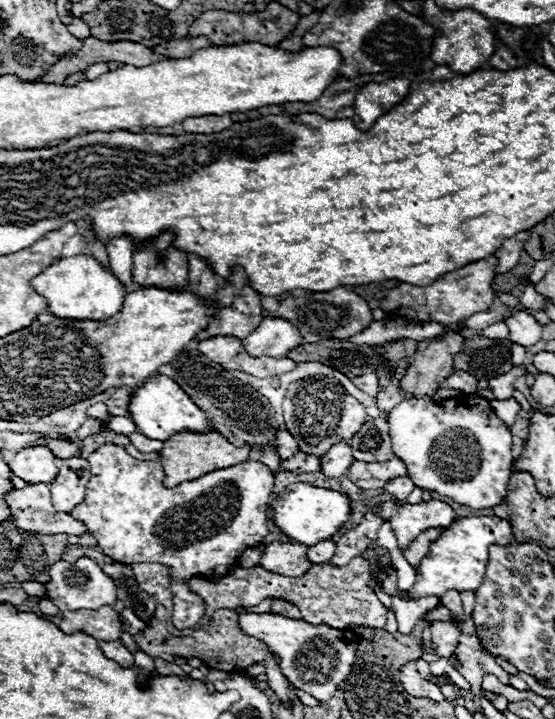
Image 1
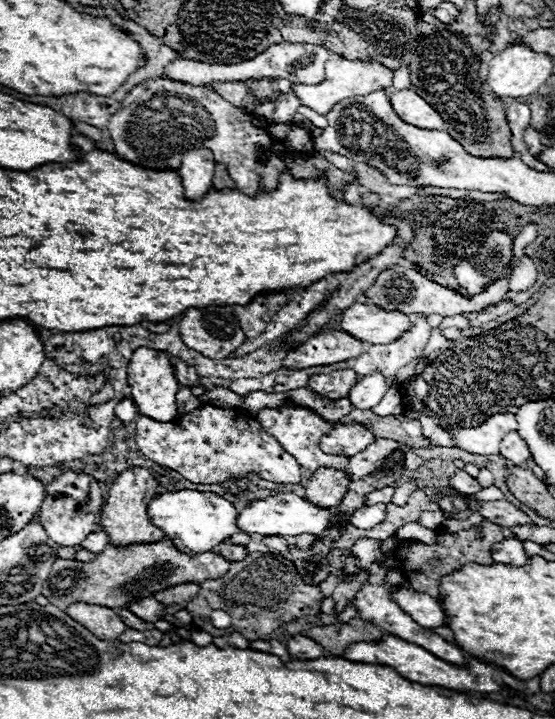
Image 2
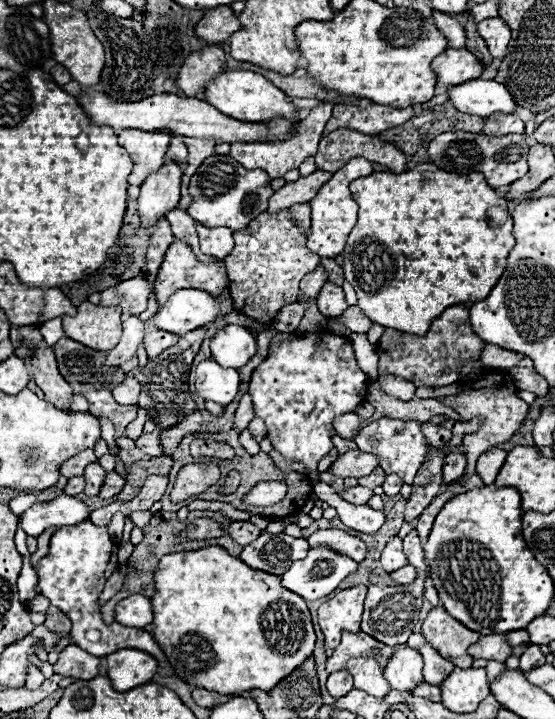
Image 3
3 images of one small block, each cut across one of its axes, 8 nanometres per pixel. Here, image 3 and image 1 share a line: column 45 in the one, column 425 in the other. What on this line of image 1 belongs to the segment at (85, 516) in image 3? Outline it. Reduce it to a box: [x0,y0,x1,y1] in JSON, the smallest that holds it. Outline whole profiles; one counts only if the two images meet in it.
[372,500,458,550]

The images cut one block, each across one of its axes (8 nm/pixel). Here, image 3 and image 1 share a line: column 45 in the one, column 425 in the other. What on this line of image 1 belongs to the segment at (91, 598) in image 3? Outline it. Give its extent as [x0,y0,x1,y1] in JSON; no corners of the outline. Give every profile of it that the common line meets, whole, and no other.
[410,516,514,598]

